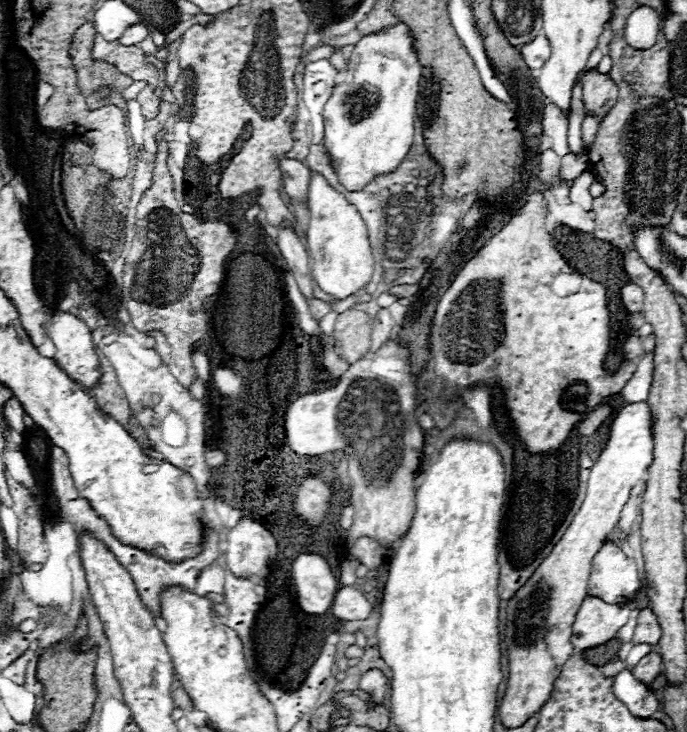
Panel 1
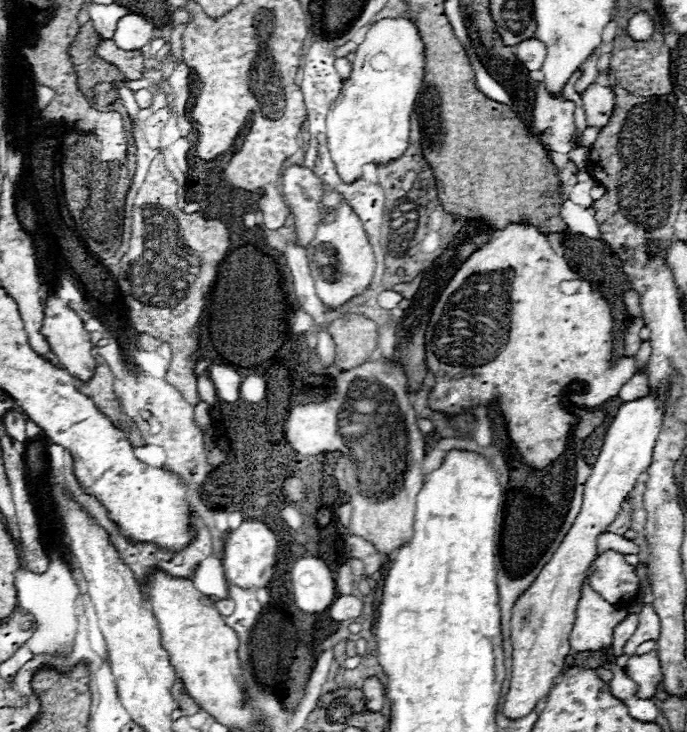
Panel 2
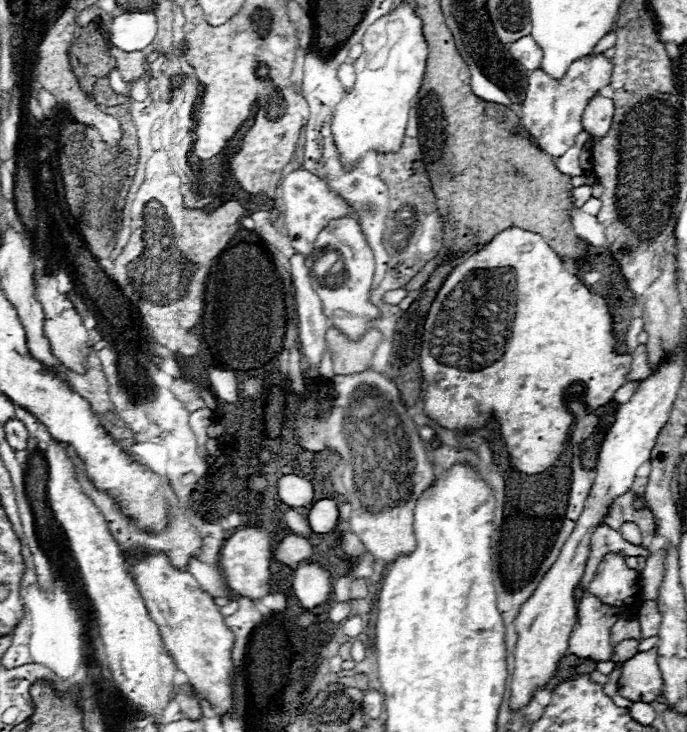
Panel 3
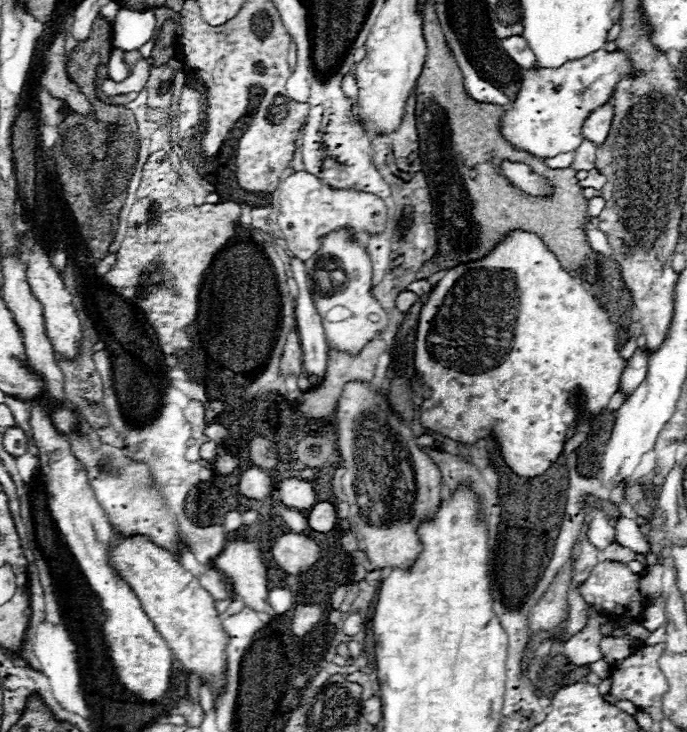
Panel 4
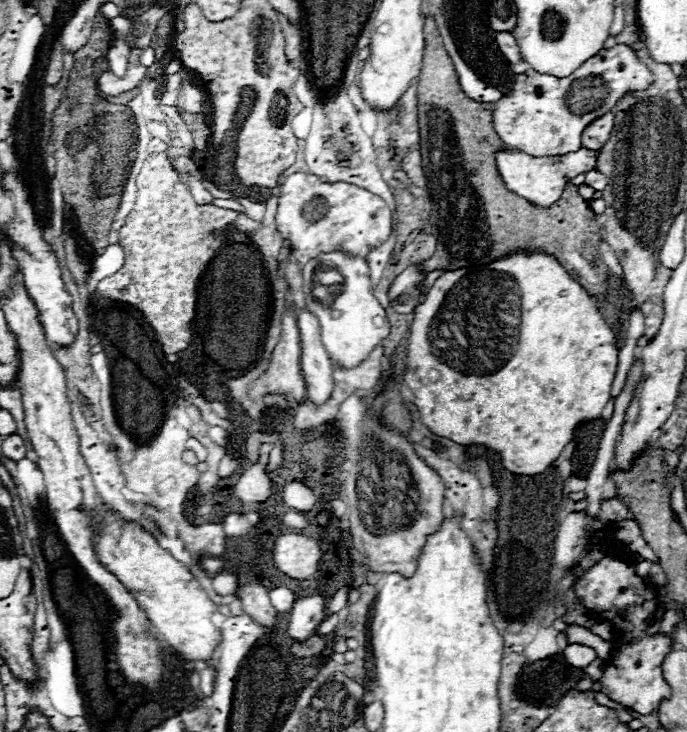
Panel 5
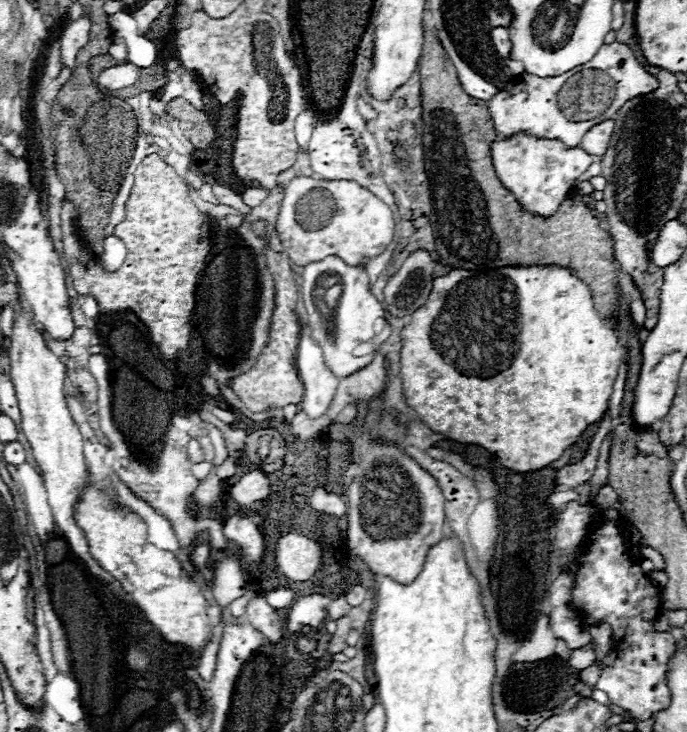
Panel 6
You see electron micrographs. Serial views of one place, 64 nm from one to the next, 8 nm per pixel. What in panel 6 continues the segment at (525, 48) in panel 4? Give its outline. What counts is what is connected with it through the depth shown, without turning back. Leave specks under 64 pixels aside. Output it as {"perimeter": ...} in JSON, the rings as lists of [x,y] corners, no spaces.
{"perimeter":[[[492,28],[490,36],[492,36],[492,44],[494,44],[496,52],[502,58],[508,58],[510,56],[510,50],[512,50],[512,42],[508,38],[508,30],[506,28]]]}

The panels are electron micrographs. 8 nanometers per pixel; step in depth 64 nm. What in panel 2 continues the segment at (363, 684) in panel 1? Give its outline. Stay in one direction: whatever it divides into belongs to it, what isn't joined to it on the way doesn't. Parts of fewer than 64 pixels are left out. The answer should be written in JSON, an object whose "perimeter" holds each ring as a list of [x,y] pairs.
{"perimeter":[[[370,676],[364,680],[362,692],[366,696],[366,708],[370,712],[380,712],[384,706],[384,684],[376,676]]]}

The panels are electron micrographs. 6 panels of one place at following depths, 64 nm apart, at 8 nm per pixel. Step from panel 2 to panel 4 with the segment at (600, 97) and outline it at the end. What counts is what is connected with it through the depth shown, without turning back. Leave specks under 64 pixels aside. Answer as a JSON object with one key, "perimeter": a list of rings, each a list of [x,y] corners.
{"perimeter":[[[602,104],[598,110],[590,112],[584,128],[582,128],[582,136],[586,140],[592,140],[594,144],[602,144],[610,132],[610,124],[612,124],[612,116],[614,116],[614,108],[612,104]]]}

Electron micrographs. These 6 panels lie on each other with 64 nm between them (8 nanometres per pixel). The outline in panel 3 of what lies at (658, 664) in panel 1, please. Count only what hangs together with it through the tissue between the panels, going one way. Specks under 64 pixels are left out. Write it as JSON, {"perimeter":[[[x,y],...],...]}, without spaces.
{"perimeter":[[[656,648],[640,652],[622,664],[618,694],[632,702],[654,702],[664,688]]]}

